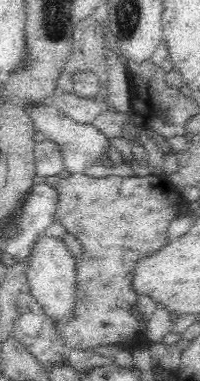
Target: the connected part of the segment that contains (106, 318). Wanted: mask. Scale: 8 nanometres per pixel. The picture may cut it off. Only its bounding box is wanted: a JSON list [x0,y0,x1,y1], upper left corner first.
[53,173,181,351]

